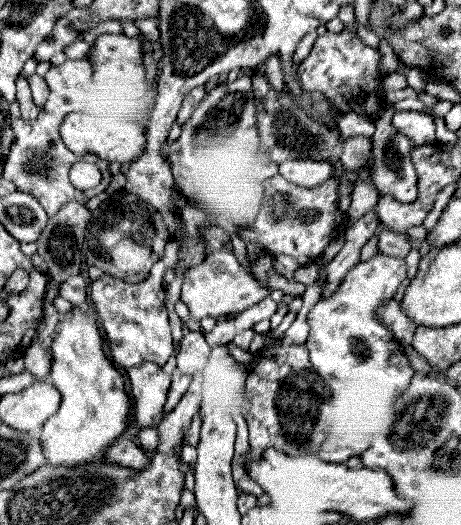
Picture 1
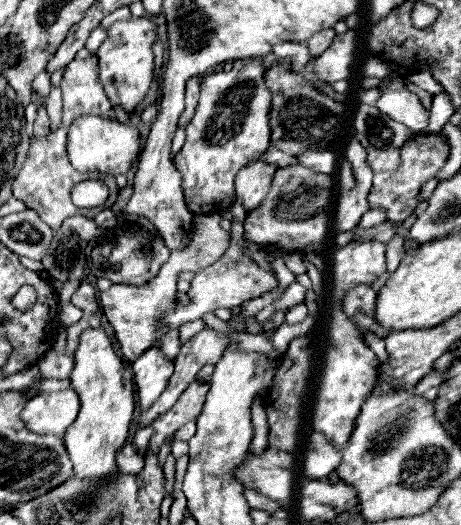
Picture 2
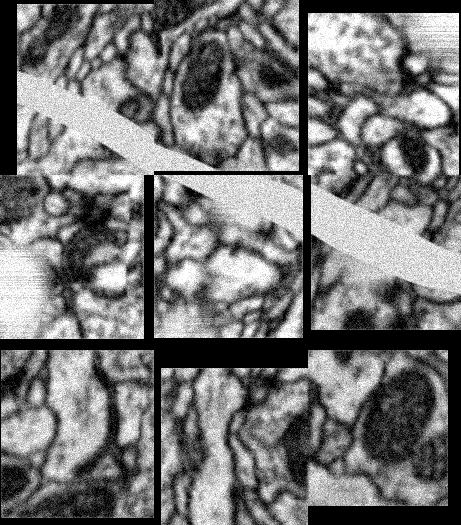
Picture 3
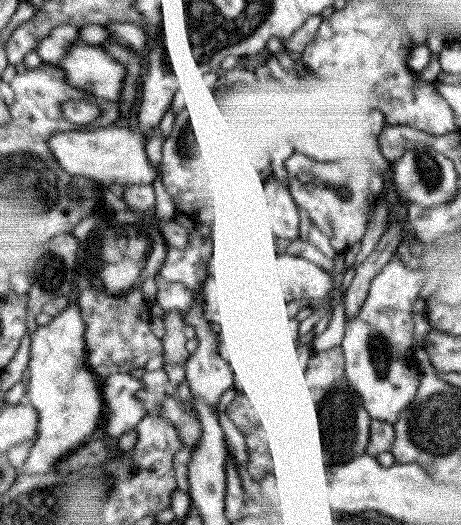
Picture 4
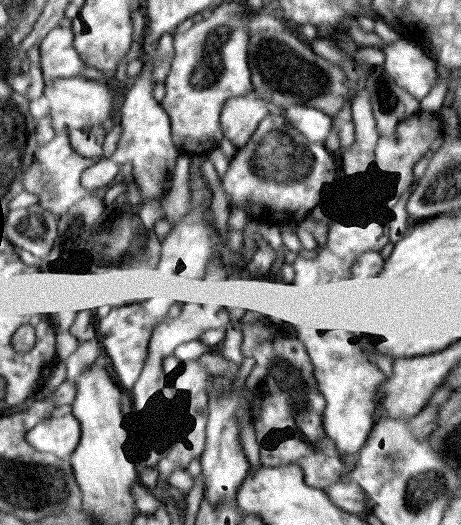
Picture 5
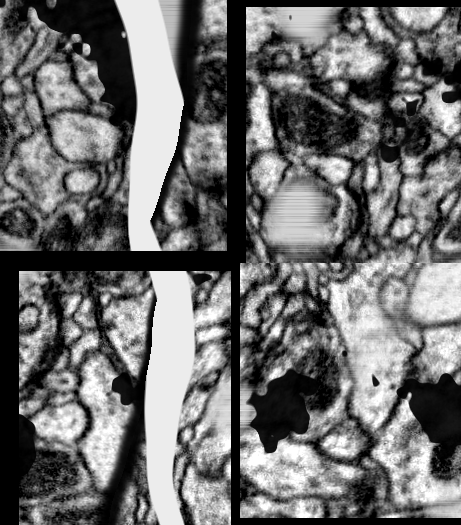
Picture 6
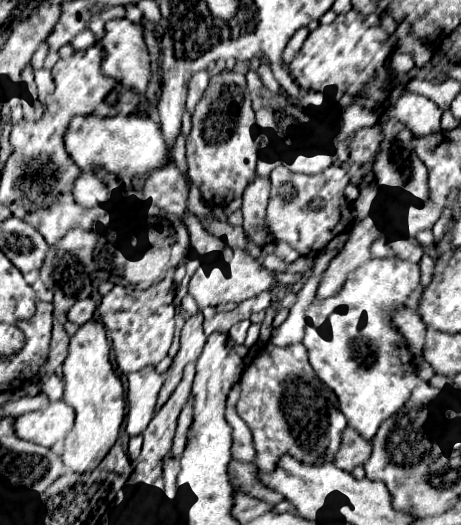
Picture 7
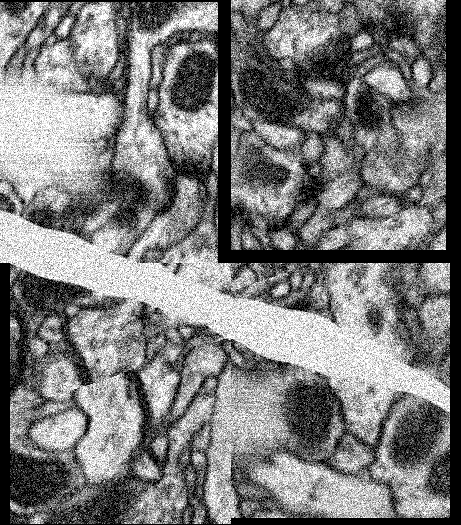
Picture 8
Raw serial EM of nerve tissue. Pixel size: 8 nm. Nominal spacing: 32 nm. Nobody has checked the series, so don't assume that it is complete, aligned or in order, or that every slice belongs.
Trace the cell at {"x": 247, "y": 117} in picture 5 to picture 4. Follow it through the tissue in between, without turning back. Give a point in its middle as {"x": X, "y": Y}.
{"x": 278, "y": 211}

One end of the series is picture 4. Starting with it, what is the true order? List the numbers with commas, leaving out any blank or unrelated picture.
4, 3, 7, 1, 8, 2, 6, 5

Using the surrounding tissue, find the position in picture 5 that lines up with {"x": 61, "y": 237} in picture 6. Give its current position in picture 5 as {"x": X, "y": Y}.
{"x": 75, "y": 238}

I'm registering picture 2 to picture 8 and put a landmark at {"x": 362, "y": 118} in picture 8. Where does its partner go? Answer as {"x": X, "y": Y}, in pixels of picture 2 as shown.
{"x": 372, "y": 143}

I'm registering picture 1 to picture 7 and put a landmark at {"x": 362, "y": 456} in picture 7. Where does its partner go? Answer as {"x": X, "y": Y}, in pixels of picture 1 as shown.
{"x": 357, "y": 447}

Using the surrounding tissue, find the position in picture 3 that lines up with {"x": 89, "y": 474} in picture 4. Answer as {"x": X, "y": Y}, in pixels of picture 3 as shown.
{"x": 98, "y": 486}

